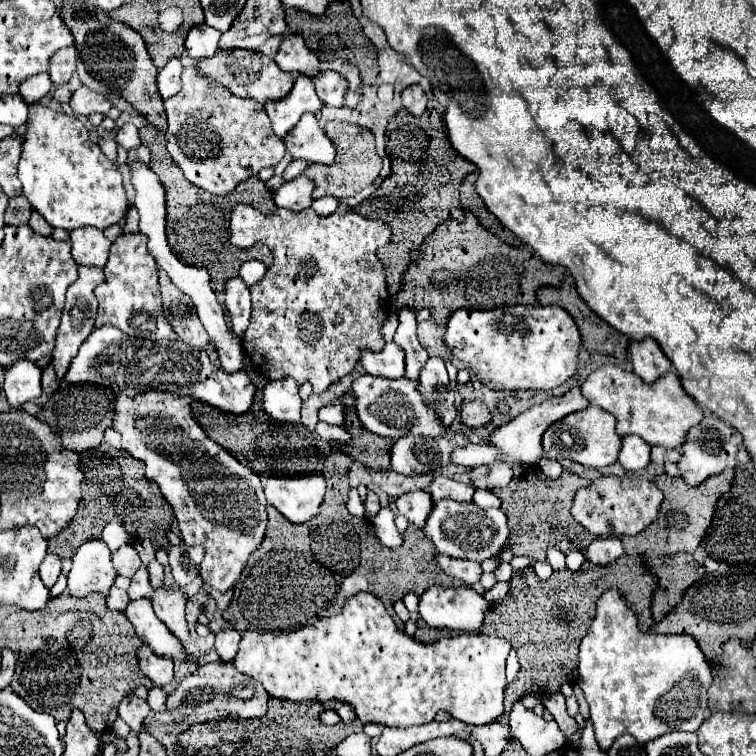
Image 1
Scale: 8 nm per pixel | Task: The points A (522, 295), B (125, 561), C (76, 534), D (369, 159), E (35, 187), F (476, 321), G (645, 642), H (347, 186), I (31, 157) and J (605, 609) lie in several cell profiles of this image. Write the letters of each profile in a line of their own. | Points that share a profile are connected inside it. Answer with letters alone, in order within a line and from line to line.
A
B
C
D H
E I
F
G J

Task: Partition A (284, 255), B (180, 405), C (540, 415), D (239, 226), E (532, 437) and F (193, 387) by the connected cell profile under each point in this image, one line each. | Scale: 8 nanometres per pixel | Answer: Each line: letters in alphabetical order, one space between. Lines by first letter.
A D
B
C E
F

